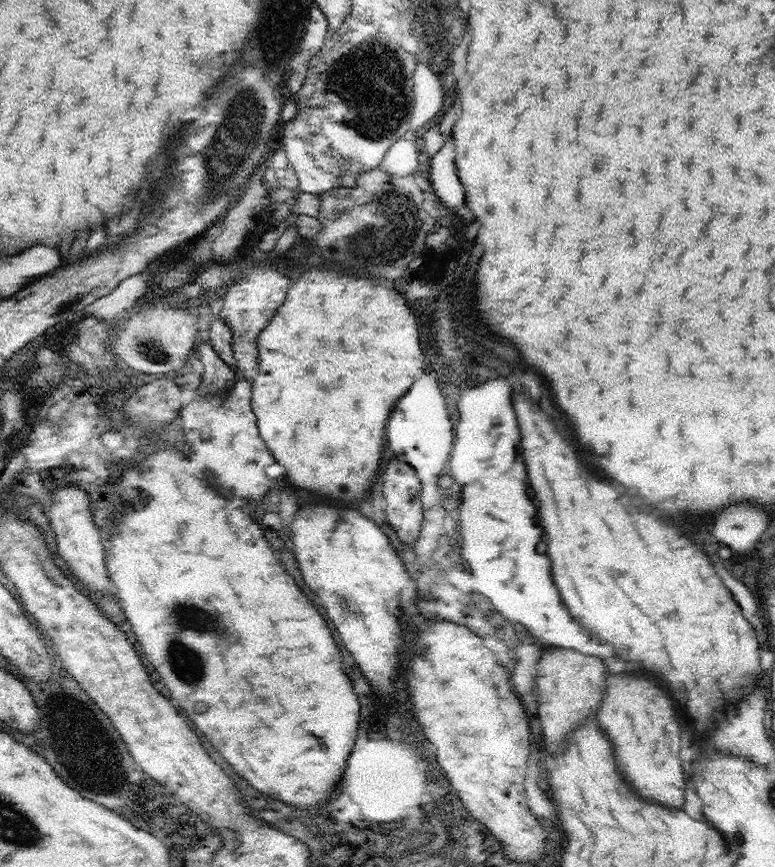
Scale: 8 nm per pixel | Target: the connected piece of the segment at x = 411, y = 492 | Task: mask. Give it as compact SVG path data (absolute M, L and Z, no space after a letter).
M401 460L387 462L383 472L383 500L385 500L385 516L391 526L391 534L397 536L405 544L413 544L419 538L421 522L423 522L423 504L421 504L421 480L417 478L415 468L407 466Z

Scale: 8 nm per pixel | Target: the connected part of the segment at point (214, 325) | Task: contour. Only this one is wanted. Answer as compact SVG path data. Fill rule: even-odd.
M217 298L211 304L211 312L213 316L217 316L217 320L211 322L211 330L209 330L209 342L215 348L215 352L219 354L219 358L237 374L237 366L235 366L235 358L233 358L233 348L231 348L231 338L233 338L233 330L227 326L225 320L219 318L219 312L223 310L223 298Z

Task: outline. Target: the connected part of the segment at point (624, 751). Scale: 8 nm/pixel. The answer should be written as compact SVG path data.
M609 674L605 694L597 710L601 730L613 742L617 770L645 800L667 808L683 806L685 778L679 766L679 724L673 700L647 676Z

